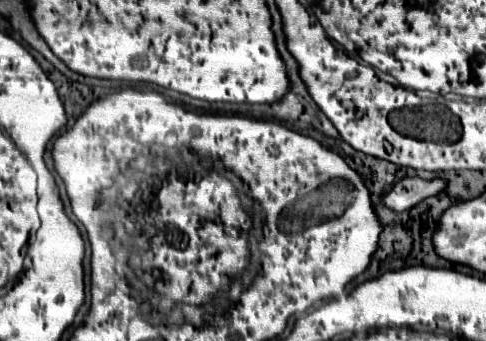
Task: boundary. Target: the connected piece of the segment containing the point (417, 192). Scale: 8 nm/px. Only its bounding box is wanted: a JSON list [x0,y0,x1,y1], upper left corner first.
[381,178,445,212]

